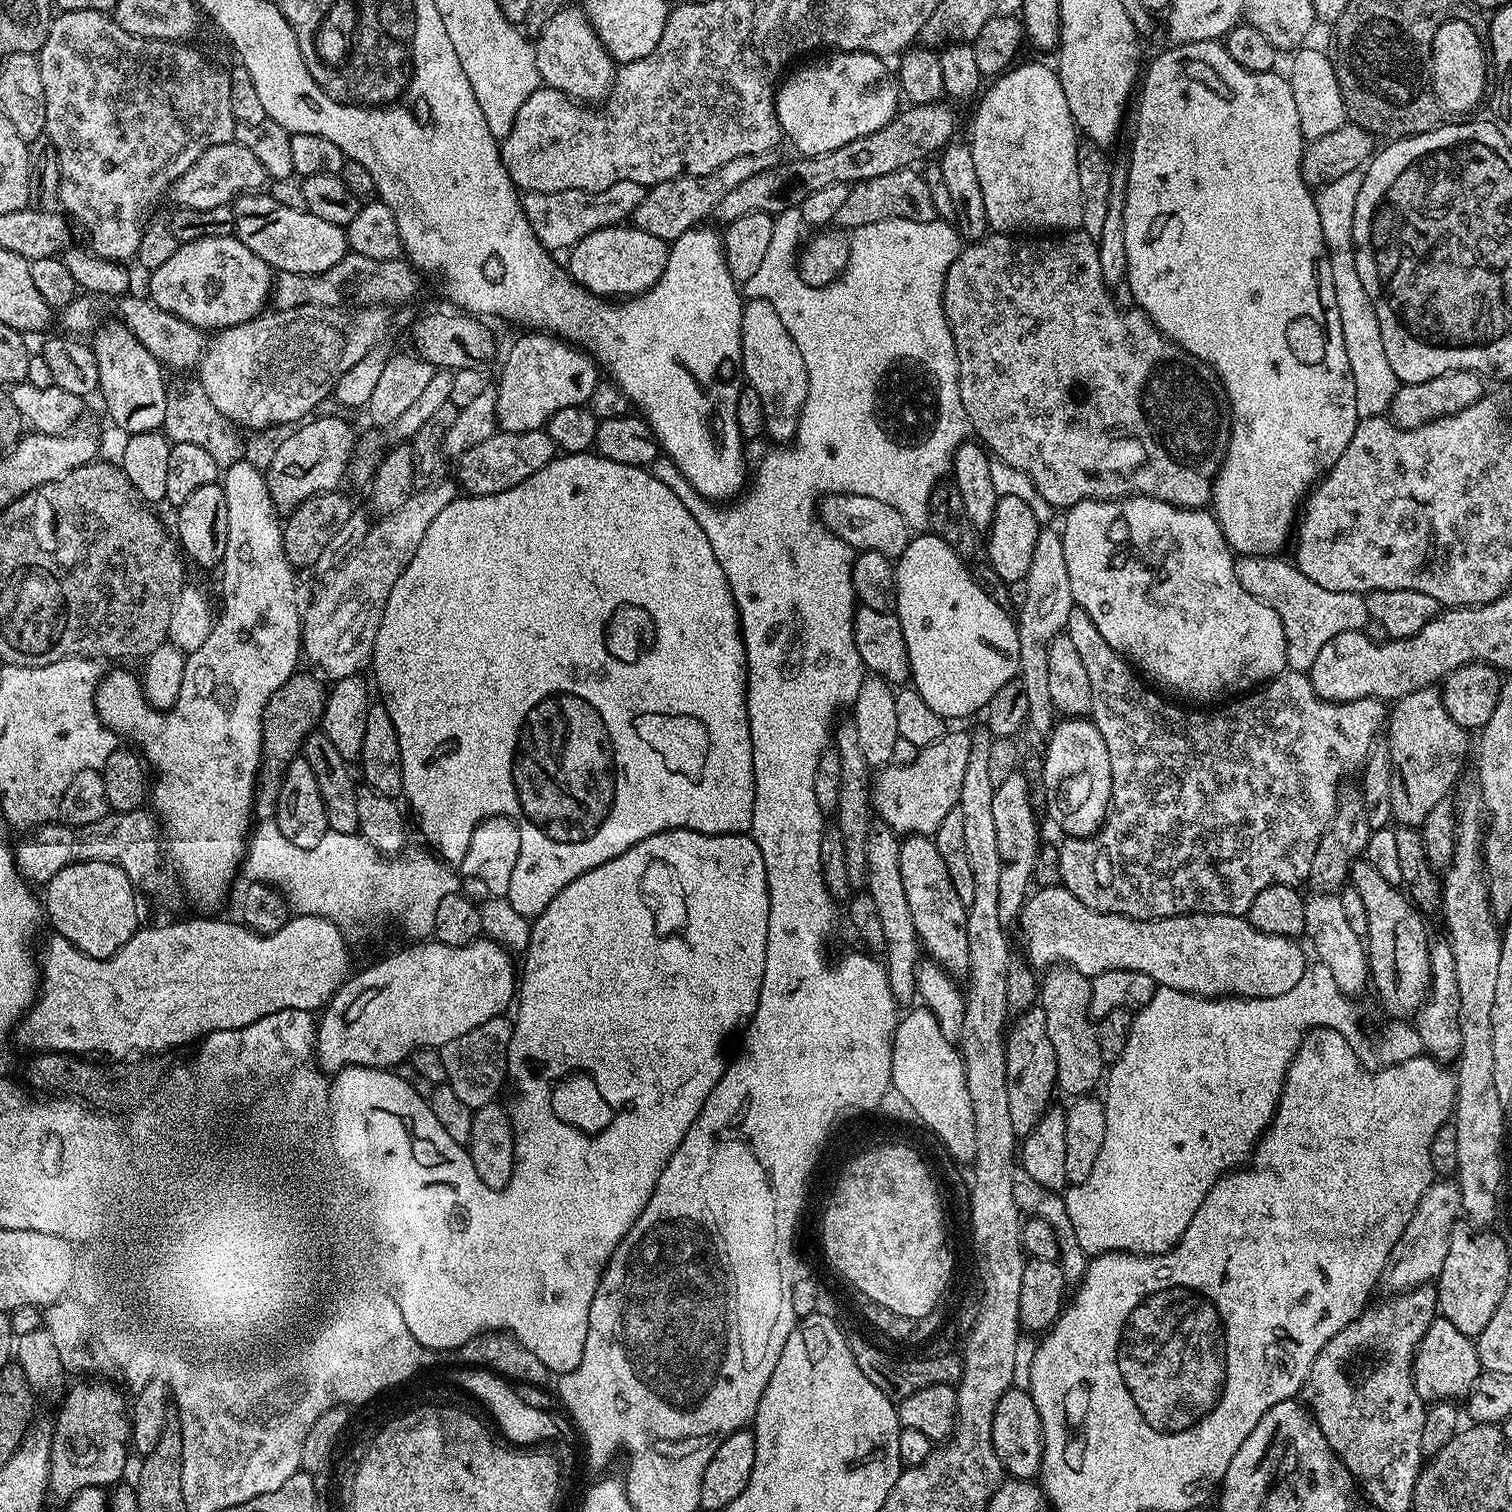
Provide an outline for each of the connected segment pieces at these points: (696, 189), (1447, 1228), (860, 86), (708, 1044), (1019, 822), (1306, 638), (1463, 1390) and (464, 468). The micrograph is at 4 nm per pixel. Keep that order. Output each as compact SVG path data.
M775 151L734 158L734 162L726 162L726 166L718 166L718 170L710 170L710 174L701 176L676 176L661 184L653 184L647 189L642 202L633 210L631 223L638 230L646 230L646 234L654 234L654 238L662 238L666 242L677 240L690 229L703 225L706 218L713 215L722 198L734 190L746 178L754 178L754 174L762 174L767 168L777 167Z
M1437 1179L1429 1188L1425 1189L1410 1222L1406 1222L1406 1230L1402 1230L1398 1242L1392 1248L1387 1269L1382 1277L1383 1287L1388 1287L1389 1293L1399 1294L1407 1292L1409 1288L1419 1288L1421 1284L1432 1284L1440 1275L1442 1262L1446 1262L1446 1246L1450 1246L1452 1228L1458 1223L1461 1216L1460 1187L1451 1179Z
M836 52L825 56L828 56L825 60L802 65L797 72L789 71L776 89L776 117L781 133L804 158L815 158L830 150L838 150L838 146L846 146L846 142L854 142L854 138L882 130L894 119L902 104L897 77L893 69L891 72L884 65L887 63L881 57L871 56L868 52Z
M668 828L664 832L654 834L642 842L630 846L630 850L618 854L618 858L614 858L605 864L598 864L594 870L589 872L581 872L578 878L574 878L569 882L552 899L550 904L546 906L546 910L542 910L542 914L531 921L532 933L528 939L528 947L522 956L524 968L522 964L522 971L518 976L518 1003L515 1005L515 1008L517 1007L516 1016L514 1015L514 1027L510 1038L510 1046L508 1047L508 1075L506 1077L510 1088L512 1084L512 1101L506 1104L506 1111L512 1123L512 1133L514 1134L514 1174L510 1178L507 1188L503 1190L486 1186L486 1182L482 1182L482 1178L478 1178L478 1170L474 1170L474 1162L471 1154L468 1153L467 1147L452 1143L450 1137L444 1135L443 1129L437 1127L432 1112L429 1110L420 1112L421 1096L415 1093L414 1086L411 1085L408 1078L395 1076L397 1074L395 1071L386 1068L367 1068L366 1066L354 1066L353 1064L348 1068L340 1069L331 1077L328 1103L332 1110L332 1151L335 1163L339 1167L341 1164L352 1175L352 1180L356 1183L357 1190L360 1191L360 1204L364 1207L365 1218L368 1219L364 1224L364 1232L368 1235L373 1250L376 1251L376 1268L384 1275L385 1282L389 1284L387 1287L390 1289L391 1295L396 1298L398 1310L402 1310L402 1322L406 1322L406 1330L410 1330L410 1334L414 1334L414 1338L425 1350L432 1350L432 1348L459 1350L466 1341L472 1340L482 1332L506 1332L518 1342L522 1342L522 1346L526 1346L526 1350L530 1350L530 1354L538 1357L542 1361L542 1366L548 1368L549 1373L563 1374L574 1370L578 1366L578 1362L582 1362L582 1354L586 1346L586 1330L590 1322L590 1302L594 1302L594 1294L598 1290L600 1275L603 1274L609 1258L614 1254L614 1250L630 1230L630 1226L642 1214L646 1202L650 1202L650 1194L654 1194L654 1186L658 1182L662 1170L666 1170L666 1162L670 1162L674 1150L678 1150L682 1138L686 1138L686 1130L690 1130L694 1118L698 1118L706 1098L710 1098L710 1090L714 1090L714 1086L718 1086L718 1078L722 1078L726 1067L724 1043L727 1042L728 1035L736 1027L739 1029L741 1025L751 1020L754 1010L758 1006L758 998L762 990L762 974L766 962L766 930L768 929L769 914L770 898L768 897L768 883L766 882L766 862L762 862L762 850L758 850L758 846L753 842L751 835L707 836L701 832L686 830L685 828Z
M1018 770L1010 774L994 794L994 827L998 834L998 858L1002 860L1002 874L998 877L998 914L1006 926L1015 925L1020 919L1020 911L1024 909L1034 884L1034 862L1042 847L1028 783L1029 777Z
M1275 555L1270 556L1242 556L1235 557L1236 577L1246 590L1256 600L1260 600L1266 606L1274 610L1274 614L1280 616L1282 630L1286 634L1286 658L1288 659L1288 668L1293 672L1307 673L1314 666L1314 658L1318 658L1318 650L1343 632L1358 632L1363 629L1364 624L1369 620L1368 607L1364 601L1364 596L1358 592L1339 592L1338 590L1326 590L1318 586L1318 582L1310 582L1302 570L1296 568L1295 563L1288 564L1284 558L1277 558Z
M1443 1318L1432 1320L1416 1347L1416 1357L1412 1359L1412 1381L1421 1398L1435 1402L1455 1401L1456 1396L1467 1397L1481 1371L1473 1337L1462 1334L1462 1330L1454 1327L1454 1322Z
M498 430L490 438L486 438L486 442L478 442L478 446L466 450L466 454L462 454L455 461L457 476L455 479L458 481L459 487L470 496L502 494L502 490L510 490L514 486L518 486L518 482L530 478L530 474L542 470L551 460L555 460L557 455L558 447L544 430L538 432L502 432Z

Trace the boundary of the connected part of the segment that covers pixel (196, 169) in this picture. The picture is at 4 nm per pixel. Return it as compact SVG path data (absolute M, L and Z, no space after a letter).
M233 142L210 146L210 150L203 152L198 162L194 162L194 166L190 166L190 170L186 170L186 174L182 174L182 178L172 184L170 196L177 200L175 203L181 208L214 210L214 206L231 205L247 192L261 191L268 179L268 171L264 169L262 162L258 162L258 158L254 158L254 154L246 150L246 146Z

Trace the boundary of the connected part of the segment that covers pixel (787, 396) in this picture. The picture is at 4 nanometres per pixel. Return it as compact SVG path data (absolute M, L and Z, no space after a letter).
M749 299L745 303L740 345L740 370L747 378L747 385L755 390L762 401L765 433L778 444L791 441L796 435L801 406L808 397L809 378L798 344L786 330L771 302Z

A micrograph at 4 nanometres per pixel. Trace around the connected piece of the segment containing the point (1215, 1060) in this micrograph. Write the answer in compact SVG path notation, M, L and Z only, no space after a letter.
M1319 962L1313 963L1304 972L1304 976L1298 982L1298 986L1294 986L1294 990L1290 990L1286 994L1282 994L1278 998L1250 998L1247 1000L1245 996L1222 996L1219 998L1209 998L1207 996L1196 996L1192 992L1183 992L1182 990L1174 990L1173 988L1157 987L1154 998L1150 998L1150 1002L1146 1002L1146 1006L1139 1009L1133 1015L1132 1025L1128 1031L1128 1037L1124 1043L1122 1054L1113 1064L1107 1069L1106 1083L1103 1085L1104 1093L1102 1099L1104 1109L1106 1110L1106 1138L1102 1138L1102 1150L1098 1153L1098 1162L1094 1162L1094 1170L1086 1182L1075 1185L1074 1190L1068 1190L1063 1193L1065 1200L1066 1211L1070 1216L1071 1225L1074 1226L1074 1234L1078 1237L1078 1246L1082 1246L1082 1250L1087 1252L1089 1257L1101 1256L1103 1252L1132 1252L1136 1256L1161 1256L1164 1252L1169 1252L1173 1246L1182 1238L1182 1234L1186 1230L1186 1226L1190 1226L1190 1222L1194 1218L1194 1214L1198 1214L1198 1208L1202 1206L1202 1202L1206 1198L1208 1191L1212 1185L1225 1175L1229 1170L1235 1169L1237 1166L1243 1165L1245 1161L1251 1157L1252 1149L1259 1143L1260 1137L1264 1135L1268 1129L1268 1124L1272 1121L1272 1116L1276 1113L1276 1107L1280 1101L1280 1091L1284 1088L1284 1076L1288 1073L1288 1065L1292 1059L1296 1057L1296 1052L1300 1049L1300 1043L1304 1041L1305 1033L1312 1031L1313 1028L1329 1028L1338 1034L1342 1034L1347 1038L1349 1044L1359 1045L1360 1040L1360 1012L1356 1009L1357 1001L1353 997L1347 996L1342 990L1338 990L1338 982L1334 982L1334 974L1330 974L1330 970L1326 970L1326 966Z

